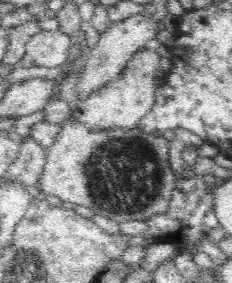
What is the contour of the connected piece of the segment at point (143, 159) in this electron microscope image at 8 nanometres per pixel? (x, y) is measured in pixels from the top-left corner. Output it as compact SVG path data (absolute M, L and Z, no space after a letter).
M71 119L62 125L54 144L46 149L47 158L38 190L62 201L92 208L95 214L102 214L117 223L128 220L147 221L168 210L177 183L177 175L168 161L169 136L161 139L158 135L146 134L139 126L90 130L83 122Z

